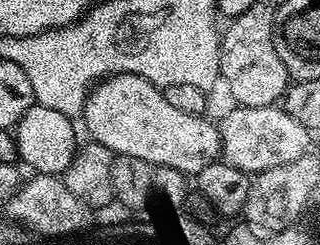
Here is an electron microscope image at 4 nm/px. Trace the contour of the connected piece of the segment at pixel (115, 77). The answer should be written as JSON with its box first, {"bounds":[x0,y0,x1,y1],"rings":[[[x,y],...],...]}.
{"bounds":[81,74,223,175],"rings":[[[113,74],[111,77],[106,77],[103,80],[99,81],[95,85],[94,89],[91,90],[91,93],[87,97],[87,102],[84,103],[83,109],[81,112],[81,120],[83,119],[84,123],[87,124],[87,129],[91,134],[89,134],[90,140],[101,143],[105,147],[109,147],[109,151],[113,154],[116,154],[121,157],[132,157],[133,159],[141,159],[145,163],[150,165],[164,165],[165,167],[177,167],[177,171],[186,173],[188,175],[198,175],[202,169],[209,167],[209,163],[220,160],[221,150],[223,144],[219,138],[219,126],[213,120],[206,121],[208,118],[206,116],[197,114],[197,113],[186,113],[185,111],[177,111],[177,107],[173,107],[173,103],[169,103],[169,99],[165,99],[162,88],[158,85],[153,84],[149,79],[142,78],[141,75],[135,74]]]}

